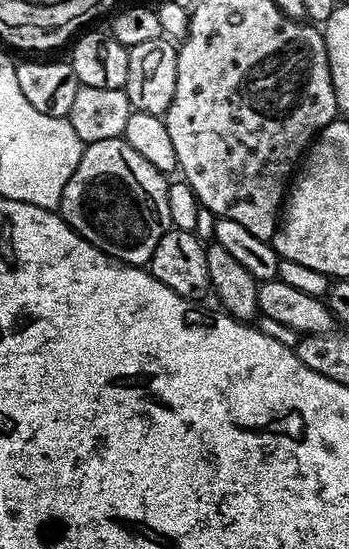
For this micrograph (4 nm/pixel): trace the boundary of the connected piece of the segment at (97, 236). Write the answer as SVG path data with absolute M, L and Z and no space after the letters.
M122 137L89 142L82 150L82 158L76 167L76 171L72 171L72 179L68 179L68 183L64 187L60 215L85 241L92 243L101 253L107 253L109 257L113 257L115 261L121 261L124 265L149 266L152 259L152 251L156 251L156 246L160 243L160 239L164 239L164 235L172 228L170 216L168 215L167 174L163 170L152 167L152 163L148 163L148 159L144 159L144 155L140 155L140 151L133 149Z

